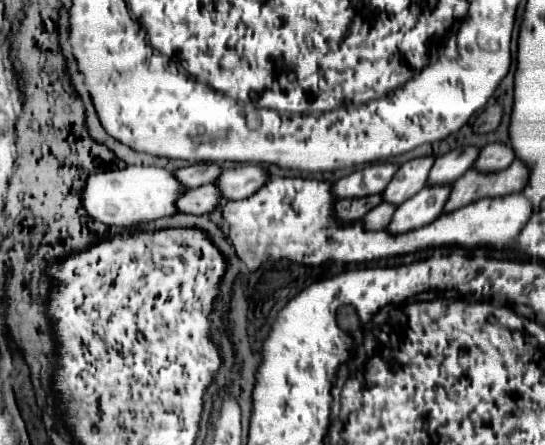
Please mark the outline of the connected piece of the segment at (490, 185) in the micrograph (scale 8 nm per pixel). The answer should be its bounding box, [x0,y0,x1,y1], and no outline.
[445,158,529,212]

